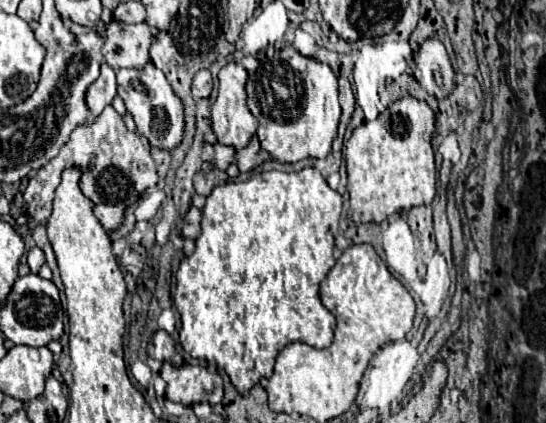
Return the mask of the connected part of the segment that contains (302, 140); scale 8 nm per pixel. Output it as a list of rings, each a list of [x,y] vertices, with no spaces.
[[[287,44],[281,46],[271,60],[261,56],[259,68],[251,72],[247,80],[247,106],[251,114],[259,120],[257,138],[261,142],[261,148],[267,150],[281,164],[299,162],[305,158],[325,158],[331,152],[331,142],[337,136],[337,124],[341,116],[337,96],[337,76],[327,64],[321,64],[315,58],[305,58]]]

